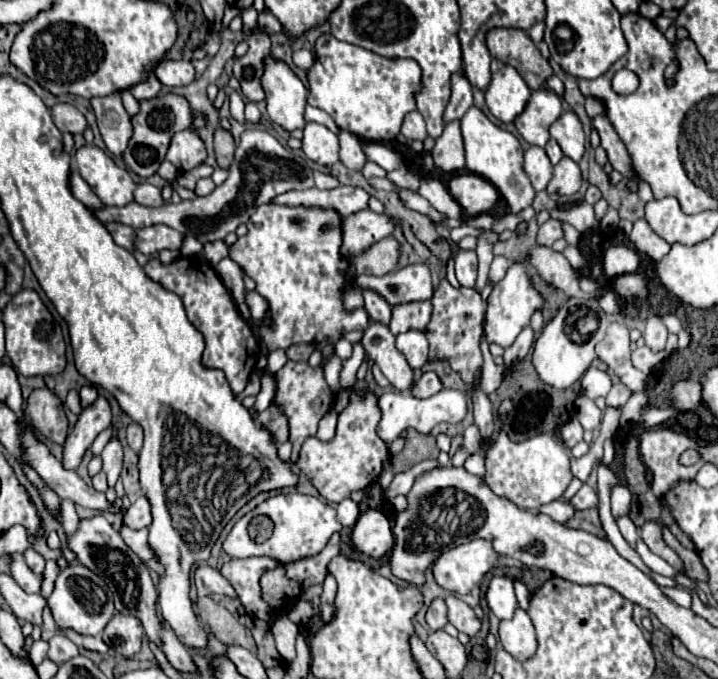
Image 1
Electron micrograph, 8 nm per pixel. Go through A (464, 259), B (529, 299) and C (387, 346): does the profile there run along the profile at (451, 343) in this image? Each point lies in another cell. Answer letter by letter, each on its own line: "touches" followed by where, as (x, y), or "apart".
A: touches (468, 286)
B: touches (483, 318)
C: apart

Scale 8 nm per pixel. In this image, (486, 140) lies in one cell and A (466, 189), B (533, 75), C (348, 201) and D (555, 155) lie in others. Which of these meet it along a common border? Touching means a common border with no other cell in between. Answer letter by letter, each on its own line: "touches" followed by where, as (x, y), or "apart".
A: touches (488, 180)
B: apart
C: apart
D: apart

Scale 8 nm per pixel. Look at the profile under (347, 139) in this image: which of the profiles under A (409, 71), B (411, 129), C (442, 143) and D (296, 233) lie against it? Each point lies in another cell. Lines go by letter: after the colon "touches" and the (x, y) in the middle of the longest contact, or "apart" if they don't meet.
A: touches (352, 134)
B: apart
C: apart
D: apart

